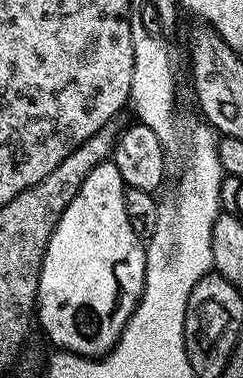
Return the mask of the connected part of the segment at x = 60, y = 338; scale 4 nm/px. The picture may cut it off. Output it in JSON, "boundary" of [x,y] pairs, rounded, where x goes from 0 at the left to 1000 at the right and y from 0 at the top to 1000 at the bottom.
{"boundary":[[[424,429],[346,471],[337,497],[288,529],[272,561],[239,582],[181,669],[148,775],[144,839],[181,884],[251,929],[399,950],[457,929],[519,868],[560,802],[593,780],[593,712],[609,696],[597,643],[519,582],[510,479],[473,429]]]}

